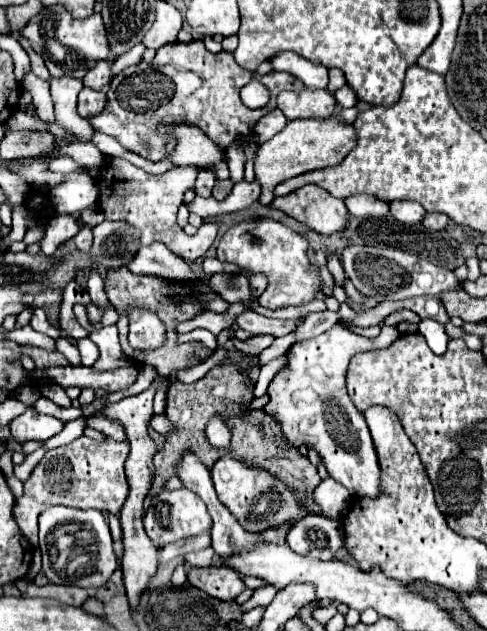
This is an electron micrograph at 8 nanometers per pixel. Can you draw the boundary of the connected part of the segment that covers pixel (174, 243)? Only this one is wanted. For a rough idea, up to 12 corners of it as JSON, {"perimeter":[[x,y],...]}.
{"perimeter":[[110,159],[98,179],[100,209],[128,221],[144,245],[160,241],[182,259],[214,243],[176,223],[194,167],[156,177]]}

